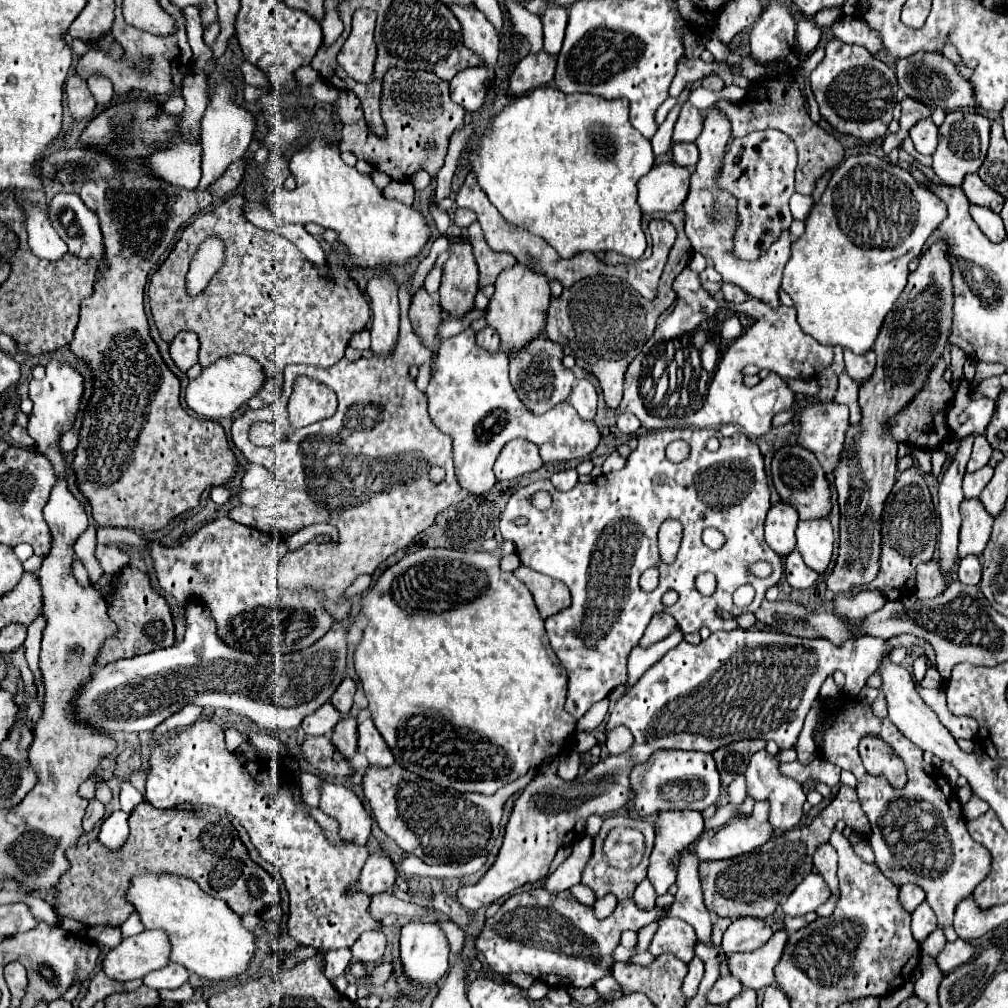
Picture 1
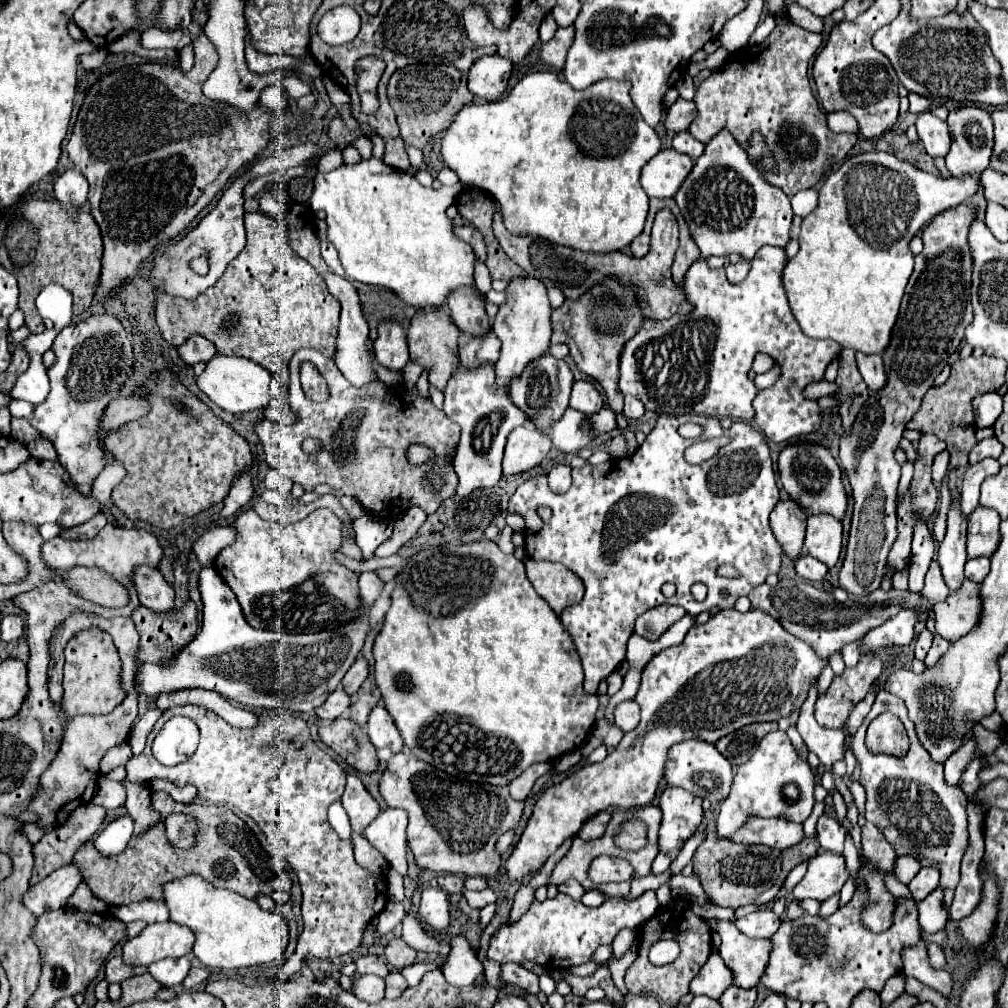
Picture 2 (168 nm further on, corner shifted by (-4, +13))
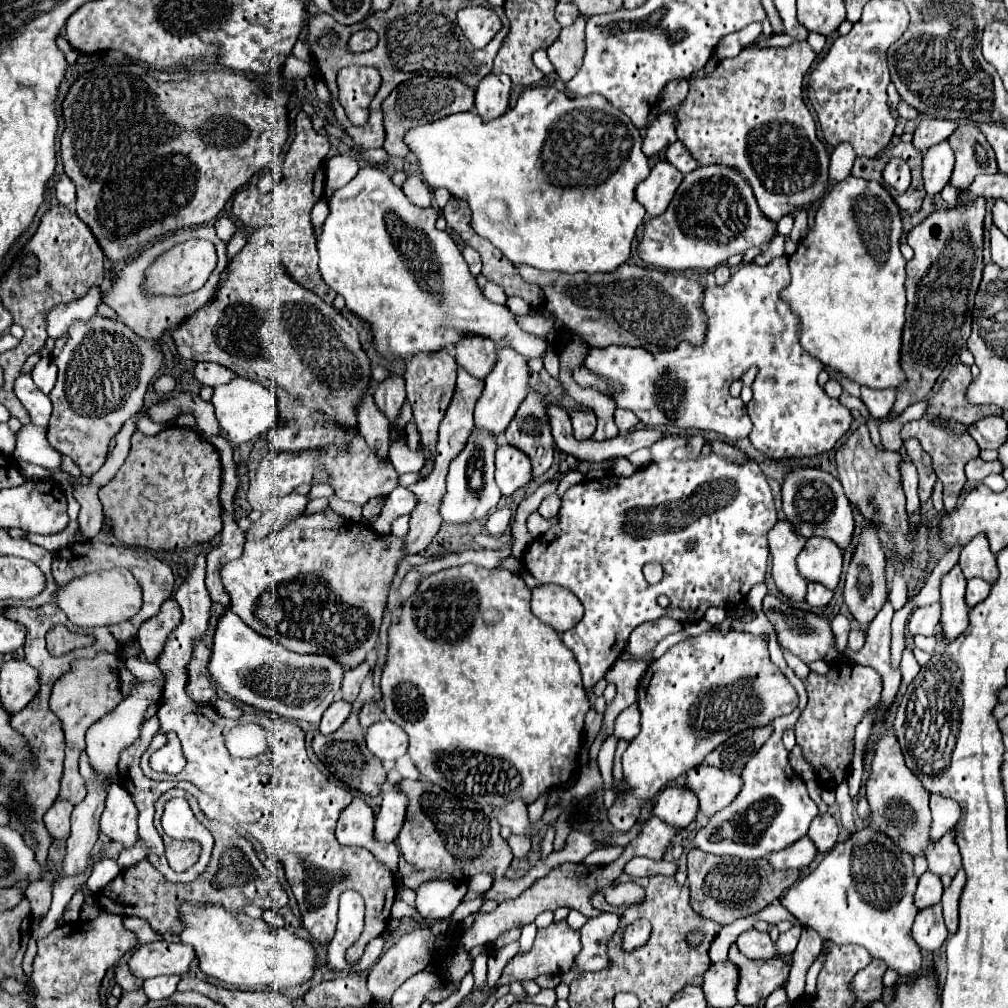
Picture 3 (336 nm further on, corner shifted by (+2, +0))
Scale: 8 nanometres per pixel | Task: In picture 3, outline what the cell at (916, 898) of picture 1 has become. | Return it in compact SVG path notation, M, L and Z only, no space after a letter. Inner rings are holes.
M926 871L920 881L918 881L918 889L916 889L916 907L918 909L926 909L926 907L932 907L936 903L940 903L940 897L942 897L942 881L938 875Z

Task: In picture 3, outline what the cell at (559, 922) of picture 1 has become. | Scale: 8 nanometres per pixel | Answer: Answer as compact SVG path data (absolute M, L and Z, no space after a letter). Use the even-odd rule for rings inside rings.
M566 921L552 923L548 929L540 929L536 935L536 943L528 955L516 955L510 959L510 963L504 967L504 973L496 987L508 985L510 981L522 981L522 979L536 979L538 975L562 975L568 973L574 965L574 957L580 953L580 933L570 929Z

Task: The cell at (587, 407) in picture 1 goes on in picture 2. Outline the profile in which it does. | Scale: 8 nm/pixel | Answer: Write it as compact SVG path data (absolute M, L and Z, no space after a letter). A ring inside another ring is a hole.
M578 380L574 384L572 396L570 396L570 408L586 412L586 414L594 414L602 406L604 406L604 400L590 380Z

